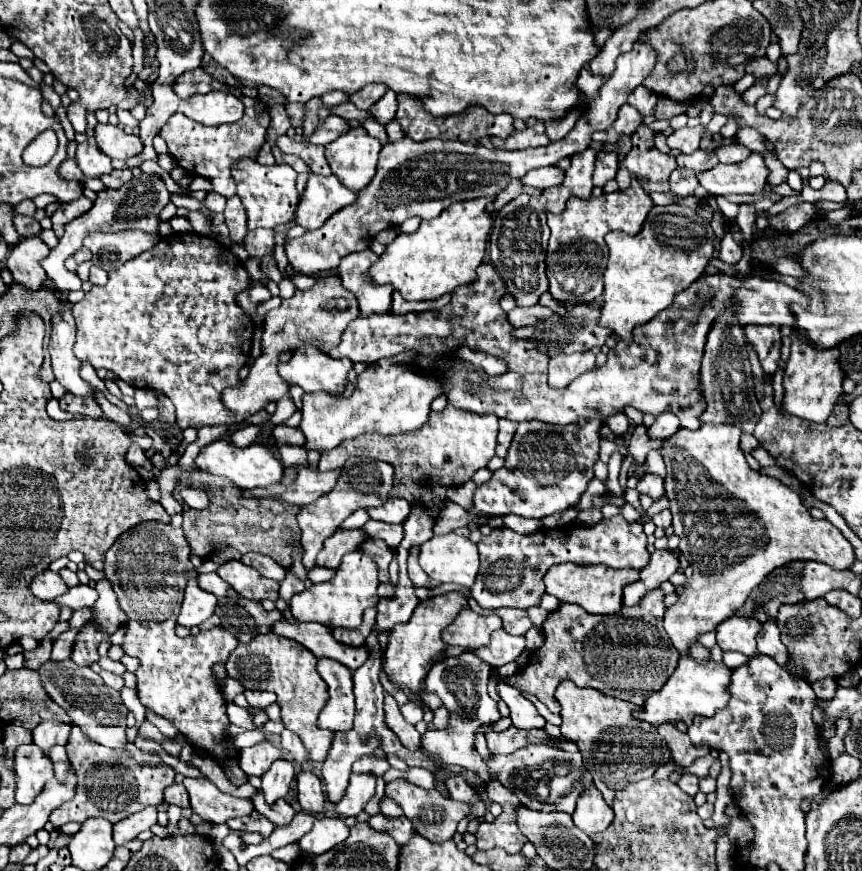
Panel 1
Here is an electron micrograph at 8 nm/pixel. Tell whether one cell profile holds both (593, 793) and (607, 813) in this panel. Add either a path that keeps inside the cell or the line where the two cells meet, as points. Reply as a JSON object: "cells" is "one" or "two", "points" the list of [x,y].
{"cells":"one","points":[[596,804]]}

